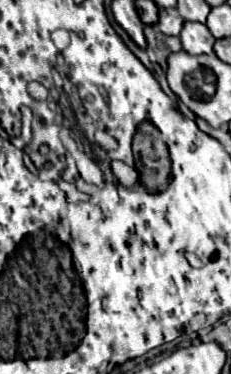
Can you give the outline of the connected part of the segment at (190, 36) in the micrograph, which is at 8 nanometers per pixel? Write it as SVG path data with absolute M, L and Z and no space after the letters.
M187 21L183 25L183 31L179 35L181 43L183 43L183 49L191 55L201 55L201 53L207 53L211 55L213 53L213 43L215 43L215 37L211 35L211 31L203 25L203 23L193 23L193 21Z

